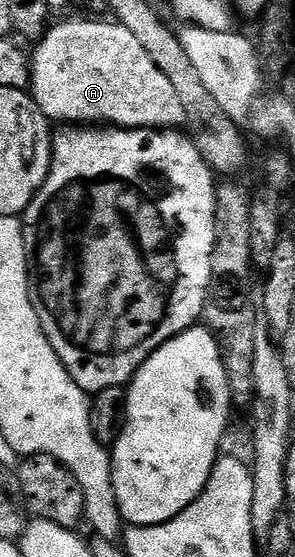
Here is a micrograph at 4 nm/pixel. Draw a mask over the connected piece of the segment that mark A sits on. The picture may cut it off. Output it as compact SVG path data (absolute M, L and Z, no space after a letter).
M108 21L109 23L57 23L54 22L49 30L41 36L37 47L31 51L31 94L33 100L39 105L39 109L50 121L56 121L61 125L112 125L122 129L177 129L185 123L185 114L183 113L183 105L179 105L179 93L175 89L175 85L171 85L171 81L167 81L167 77L163 73L163 69L159 69L159 65L155 65L155 61L151 61L151 57L147 57L147 49L143 49L143 45L139 45L139 40L135 37L135 33L131 33L131 29L122 27L116 21Z

